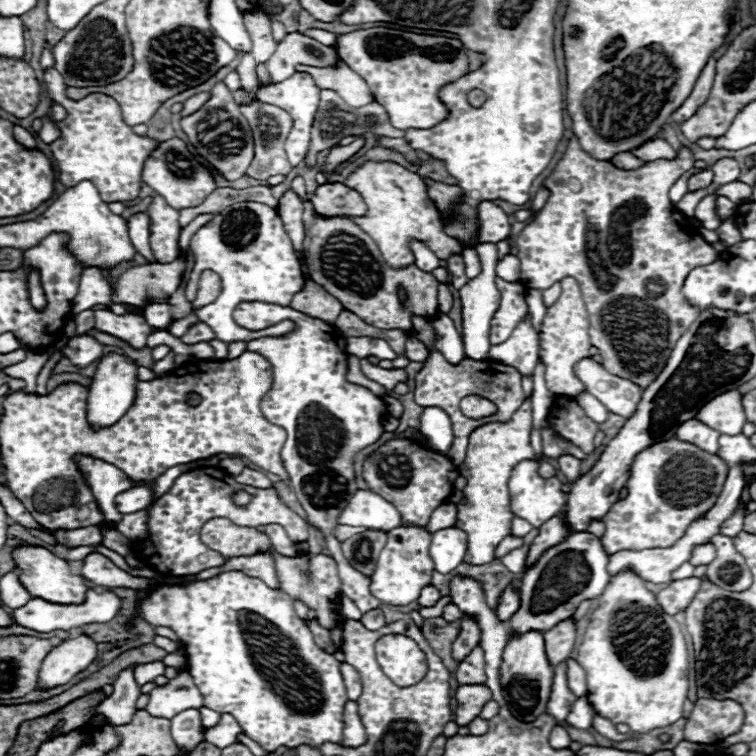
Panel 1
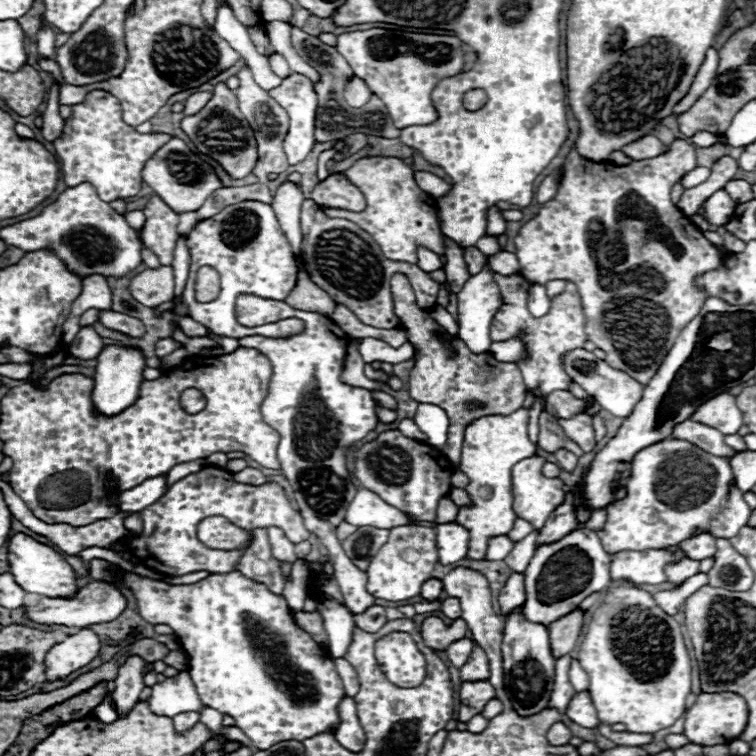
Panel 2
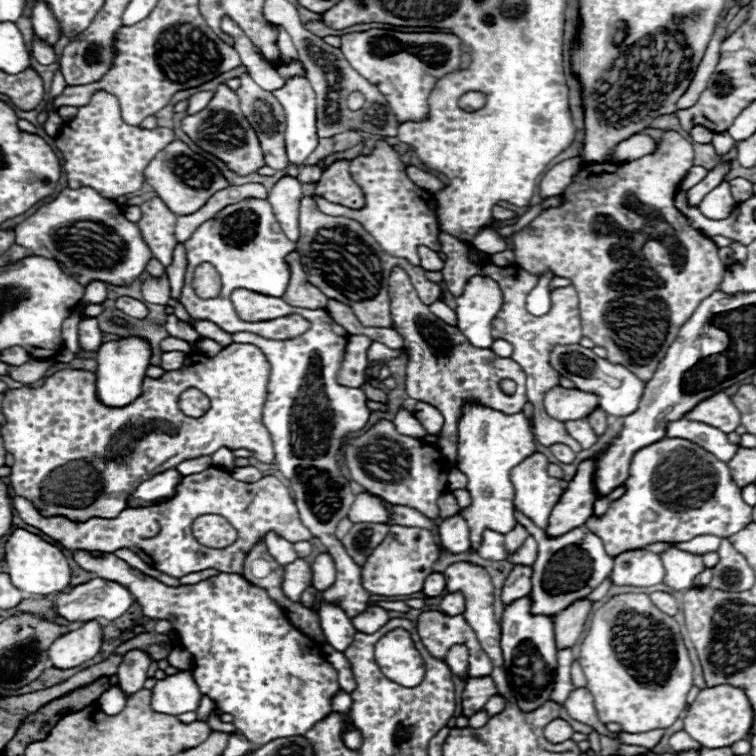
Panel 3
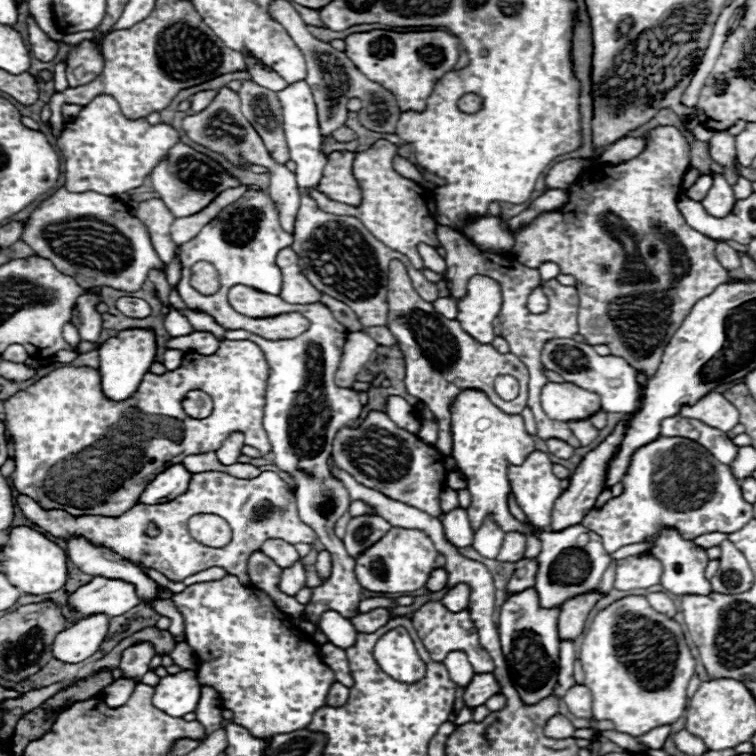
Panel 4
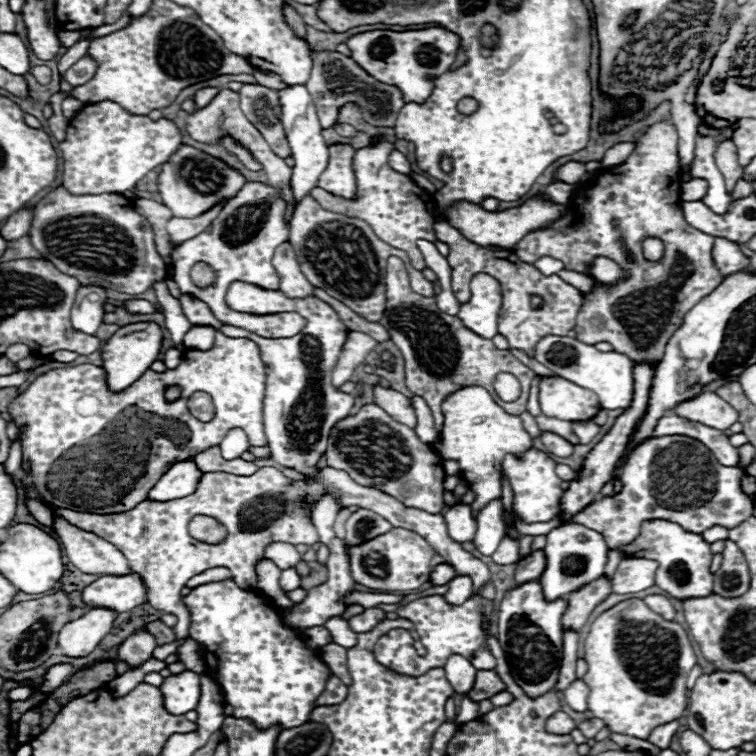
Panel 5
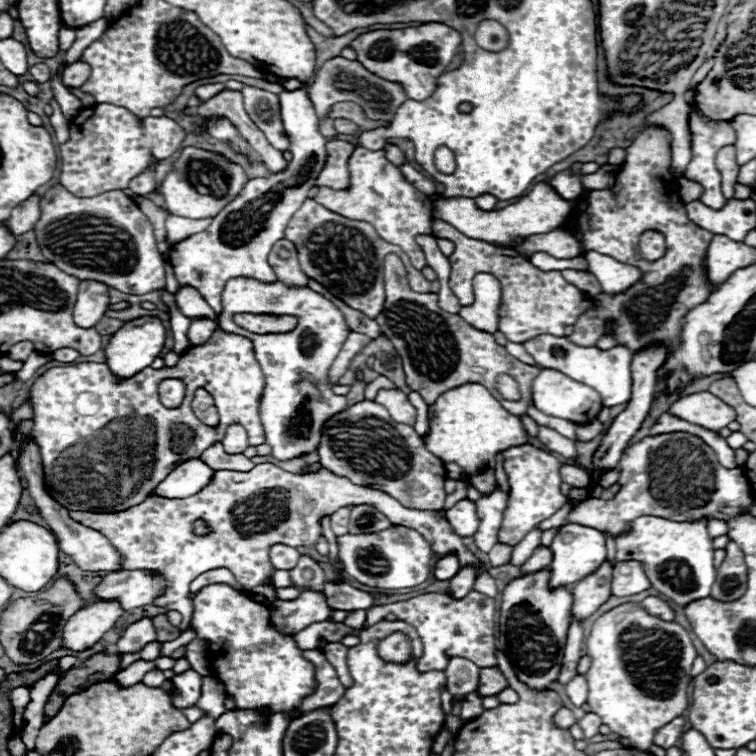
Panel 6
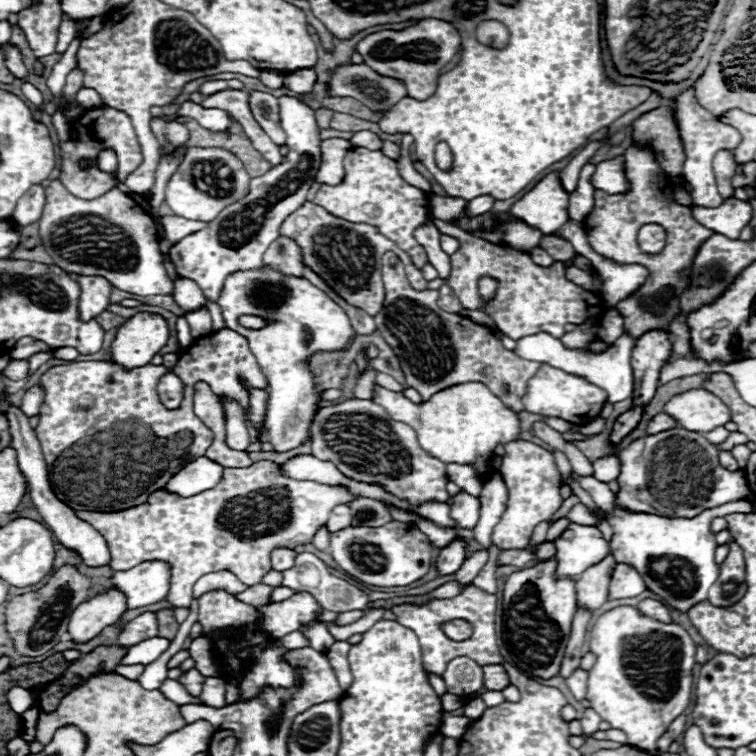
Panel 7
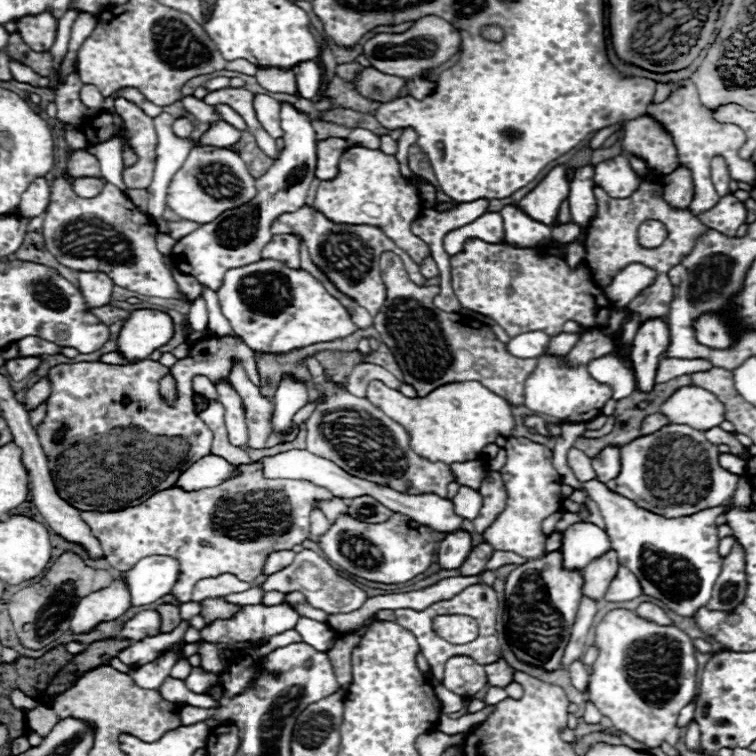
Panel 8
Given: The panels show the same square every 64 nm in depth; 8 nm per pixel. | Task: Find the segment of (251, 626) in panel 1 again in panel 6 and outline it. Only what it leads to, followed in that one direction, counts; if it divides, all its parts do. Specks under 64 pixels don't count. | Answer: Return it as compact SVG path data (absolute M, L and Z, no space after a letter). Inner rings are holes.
M26 438L24 446L22 446L22 456L20 456L20 466L24 470L24 478L28 482L28 492L34 500L34 504L38 506L42 518L46 520L50 532L54 534L54 538L58 540L58 546L62 552L66 552L74 564L80 568L80 570L86 570L86 572L120 572L124 570L122 568L122 562L124 558L118 554L118 550L96 530L88 528L88 526L80 526L80 522L74 522L70 516L68 516L68 510L64 506L60 506L58 502L54 502L48 492L44 490L44 480L42 480L42 464L40 464L40 452L38 452L38 446ZM210 584L202 588L192 598L194 604L194 616L192 616L192 628L196 632L196 638L206 640L216 646L208 646L210 662L216 664L216 676L222 684L228 696L236 702L238 710L264 710L264 718L270 718L276 712L284 712L290 716L290 720L296 720L302 716L298 712L298 706L306 696L310 696L318 682L316 682L316 668L312 662L308 662L302 656L302 650L296 646L294 638L290 634L280 634L270 620L270 608L268 604L260 604L252 600L246 592L234 590L228 584Z

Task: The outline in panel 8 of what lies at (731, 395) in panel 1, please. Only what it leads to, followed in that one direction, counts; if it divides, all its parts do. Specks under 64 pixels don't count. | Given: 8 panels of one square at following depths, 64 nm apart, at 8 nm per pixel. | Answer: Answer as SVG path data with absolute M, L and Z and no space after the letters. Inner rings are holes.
M684 386L676 390L662 406L660 412L670 418L672 424L684 424L694 430L710 430L720 426L726 418L722 402L704 388Z

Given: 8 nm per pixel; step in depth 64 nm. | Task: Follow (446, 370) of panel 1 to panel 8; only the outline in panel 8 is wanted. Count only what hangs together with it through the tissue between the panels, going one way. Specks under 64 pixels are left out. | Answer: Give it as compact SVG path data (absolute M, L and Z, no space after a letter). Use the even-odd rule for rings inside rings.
M382 254L380 270L382 278L386 278L388 294L382 310L374 316L374 328L398 358L396 362L404 372L404 382L414 386L418 396L428 396L444 384L478 380L494 394L506 398L512 406L524 404L524 382L538 366L538 360L512 356L486 324L456 312L438 310L434 306L434 296L440 288L416 286L396 254Z

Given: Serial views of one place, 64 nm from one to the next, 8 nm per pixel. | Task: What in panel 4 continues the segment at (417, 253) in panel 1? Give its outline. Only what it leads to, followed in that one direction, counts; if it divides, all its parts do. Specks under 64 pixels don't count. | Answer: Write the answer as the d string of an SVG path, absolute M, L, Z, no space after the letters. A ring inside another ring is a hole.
M420 244L420 246L418 246L418 252L420 252L422 260L424 260L424 268L428 268L428 270L432 270L432 272L438 272L438 274L444 274L446 262L444 262L444 258L436 252L436 248L426 246L426 244Z

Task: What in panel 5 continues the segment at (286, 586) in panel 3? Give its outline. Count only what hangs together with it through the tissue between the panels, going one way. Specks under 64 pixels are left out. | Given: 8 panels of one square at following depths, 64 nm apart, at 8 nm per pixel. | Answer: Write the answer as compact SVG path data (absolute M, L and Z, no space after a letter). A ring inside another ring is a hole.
M296 568L282 570L282 576L280 576L280 588L282 588L284 592L292 592L292 590L300 588L300 582L302 582L302 578L298 576Z

